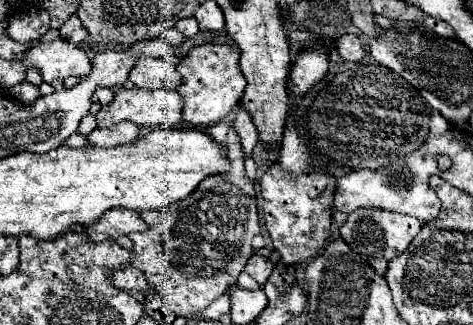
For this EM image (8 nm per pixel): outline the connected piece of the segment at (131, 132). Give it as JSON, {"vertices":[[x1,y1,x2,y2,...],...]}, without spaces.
{"vertices":[[118,122,110,128,96,128,92,134,88,134,88,140,94,146,104,146,104,148,114,148,114,146,124,146,132,144,138,138,138,126,132,122]]}

